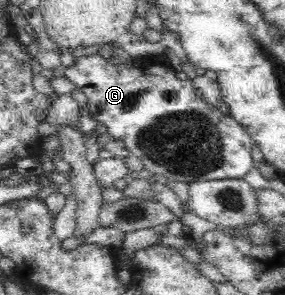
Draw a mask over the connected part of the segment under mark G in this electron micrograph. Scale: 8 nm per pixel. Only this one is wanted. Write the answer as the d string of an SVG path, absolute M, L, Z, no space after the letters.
M98 53L75 57L75 64L65 67L64 77L86 94L92 118L105 125L111 135L105 144L105 150L111 156L124 159L133 154L142 159L144 168L150 170L155 177L164 176L188 184L201 180L243 179L256 167L251 157L253 139L231 114L224 114L207 103L191 81L182 82L177 72L165 65L165 62L160 62L158 57L138 57L133 62L133 65L113 66Z

